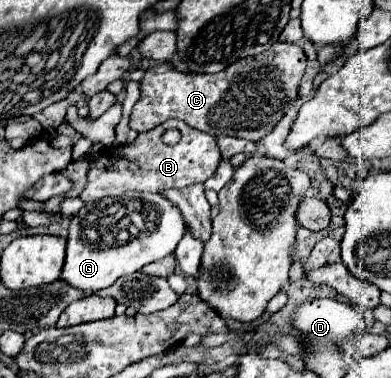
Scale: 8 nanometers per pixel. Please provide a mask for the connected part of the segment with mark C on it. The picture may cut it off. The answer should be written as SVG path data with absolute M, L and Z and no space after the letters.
M276 42L272 44L272 48L258 56L242 58L218 74L182 74L172 70L172 66L168 64L158 64L148 68L140 80L140 100L132 108L130 128L136 132L148 132L170 118L178 118L186 122L190 128L196 128L212 136L236 136L258 142L264 134L268 134L274 128L276 120L280 120L288 106L296 100L304 70L306 54L300 46L286 42Z

